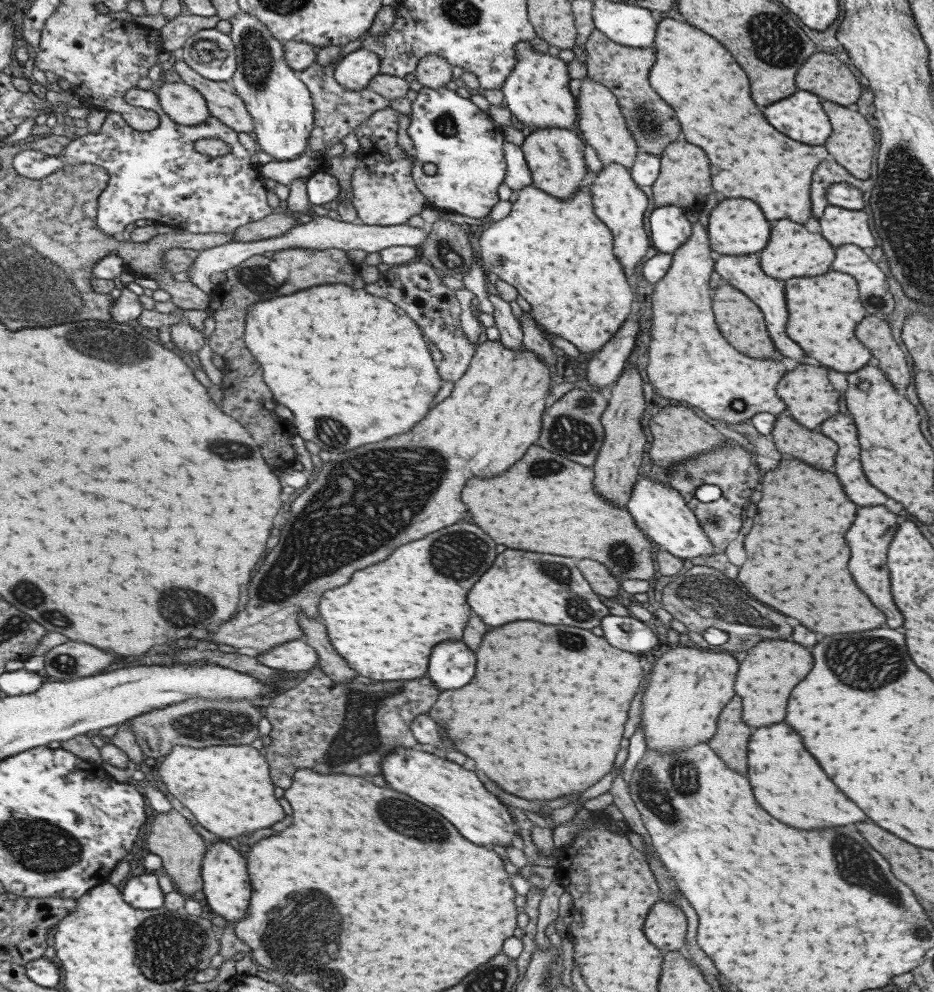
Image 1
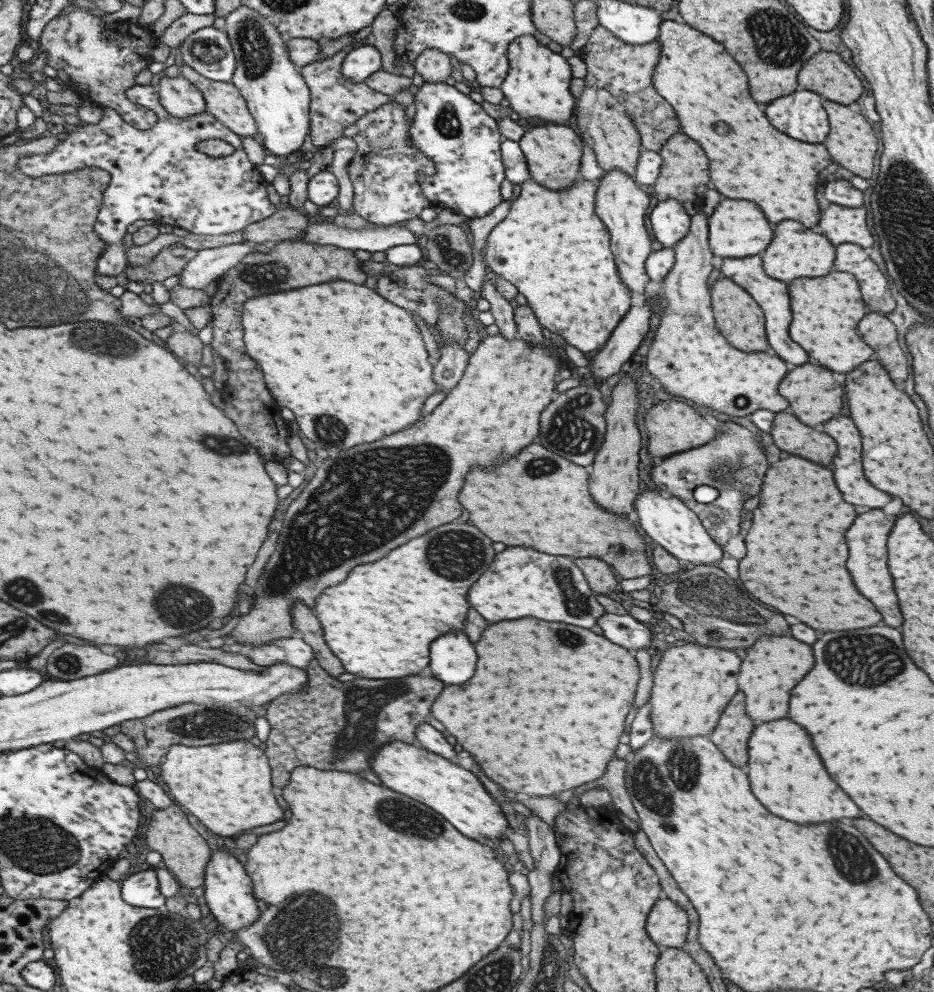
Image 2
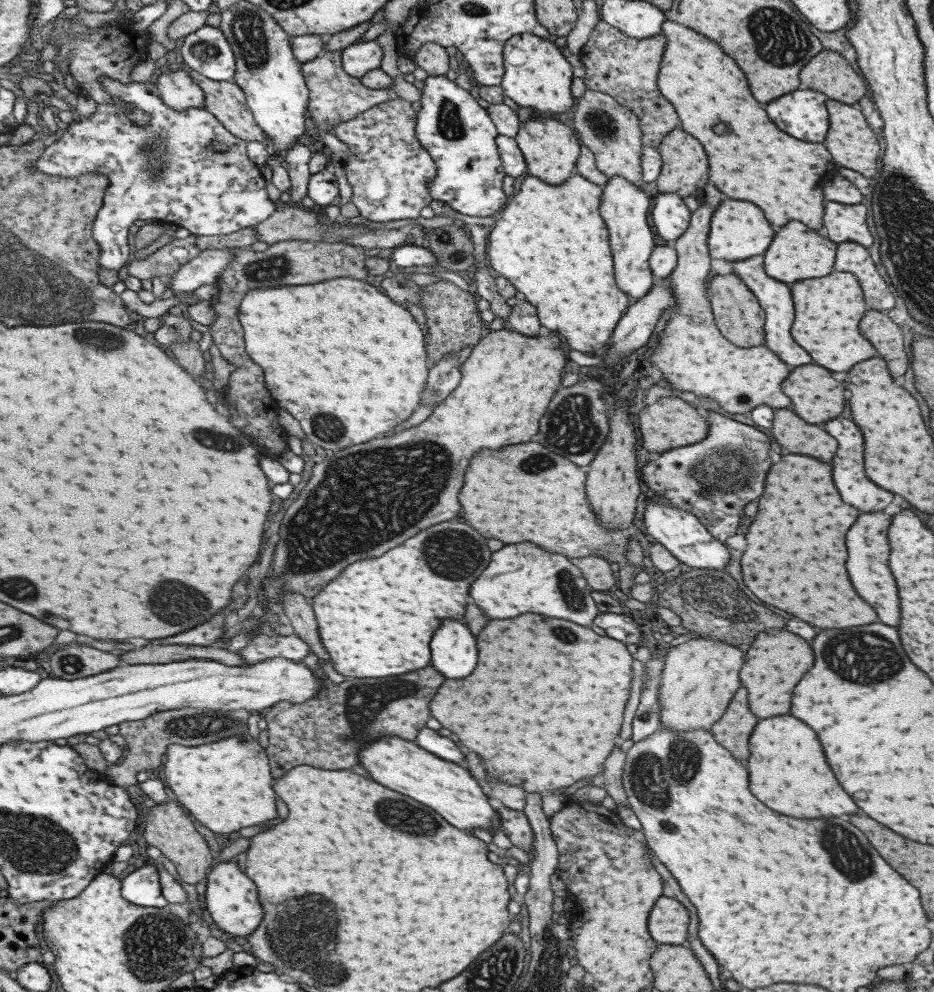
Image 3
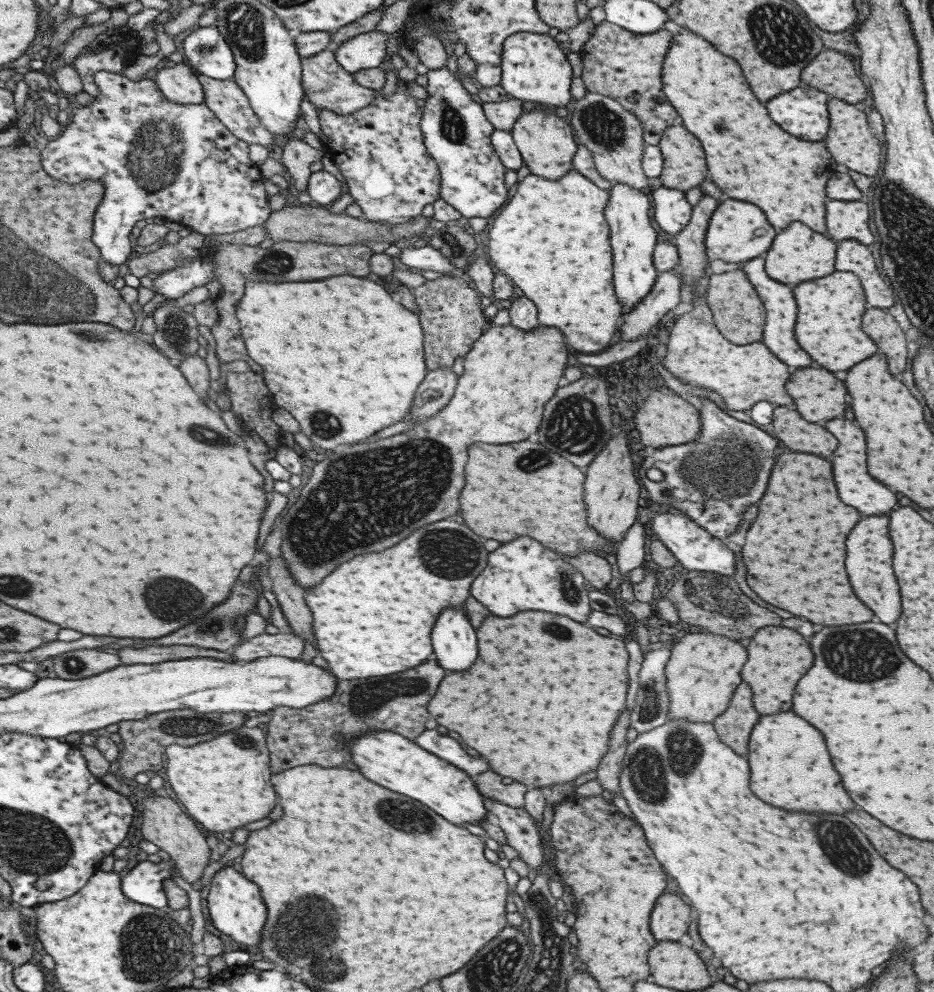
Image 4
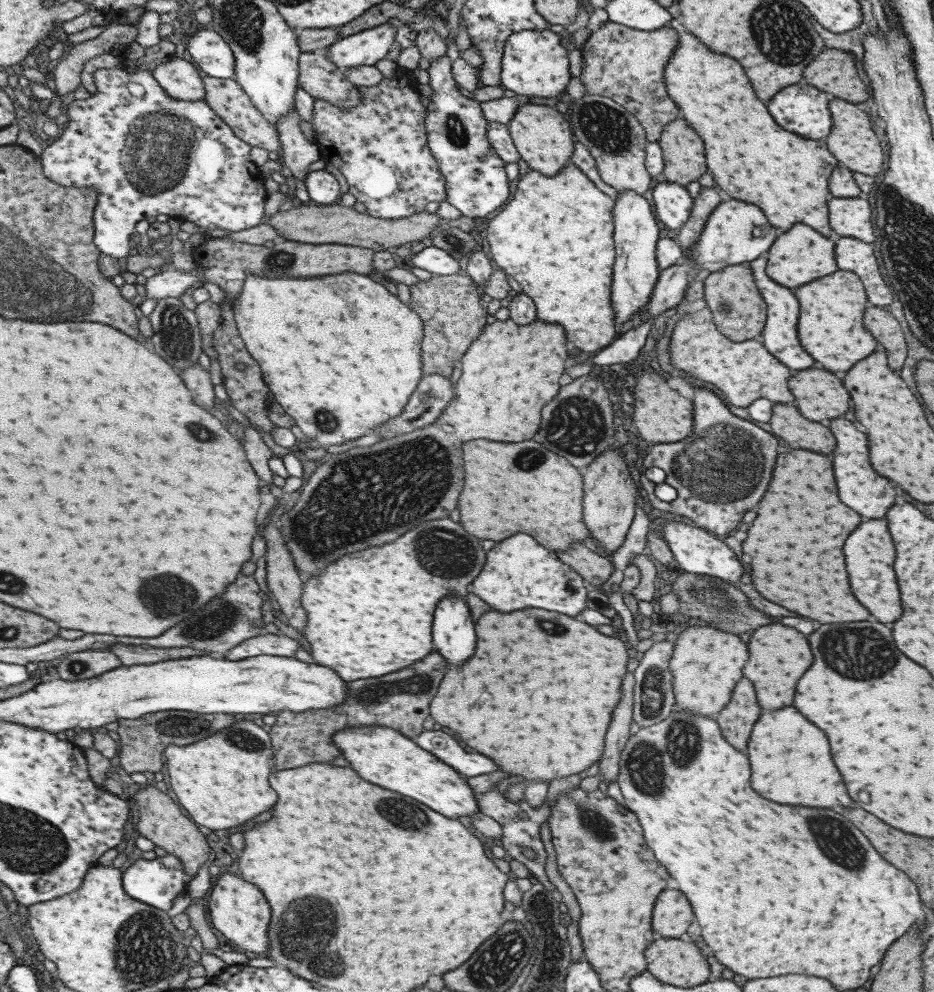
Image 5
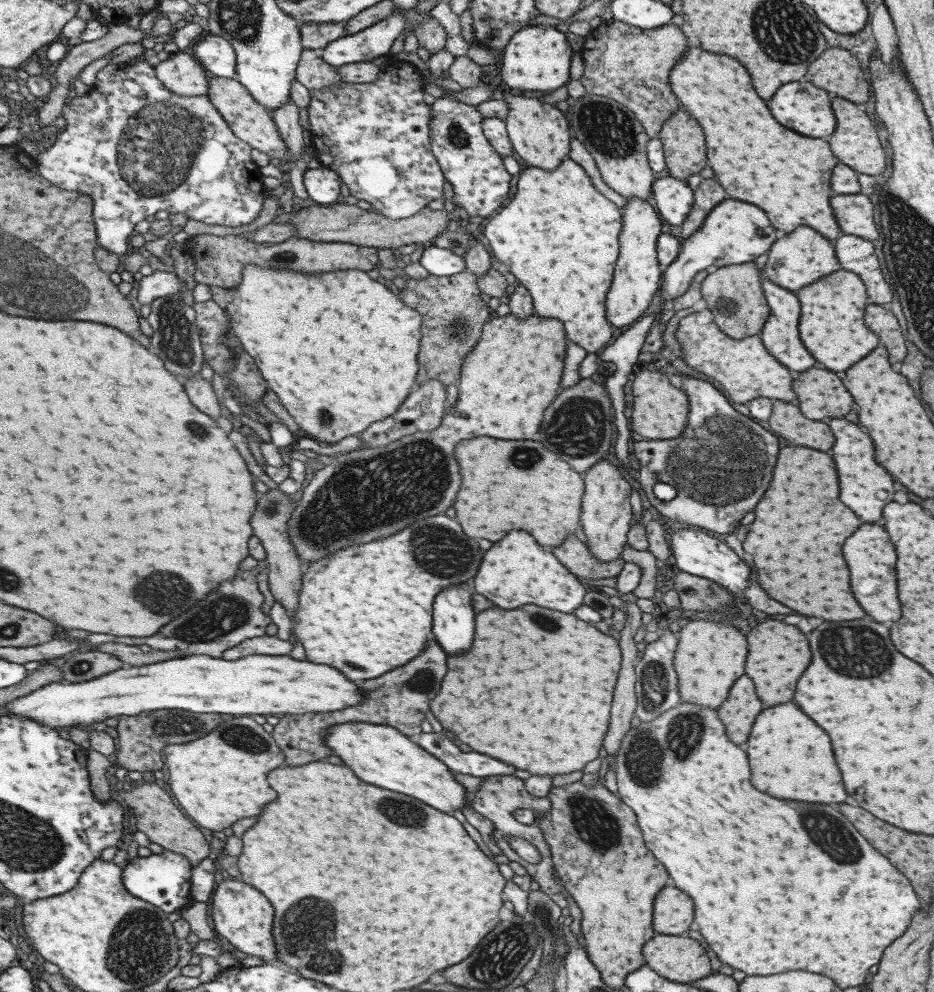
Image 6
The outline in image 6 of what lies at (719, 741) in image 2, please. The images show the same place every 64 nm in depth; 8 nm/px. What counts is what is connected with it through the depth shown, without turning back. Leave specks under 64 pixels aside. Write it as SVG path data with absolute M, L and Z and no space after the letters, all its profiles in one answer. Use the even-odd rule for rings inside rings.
M741 676L731 686L727 700L717 710L717 716L727 732L727 738L733 744L743 744L747 740L755 716L761 710L763 706L753 692L751 680L747 676Z

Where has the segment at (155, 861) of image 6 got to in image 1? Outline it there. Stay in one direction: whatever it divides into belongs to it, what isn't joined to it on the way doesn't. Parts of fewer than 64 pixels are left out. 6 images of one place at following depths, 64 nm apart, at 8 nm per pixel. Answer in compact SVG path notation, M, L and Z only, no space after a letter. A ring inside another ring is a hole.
M146 872L128 879L120 893L128 906L137 911L151 911L162 907L164 895L159 889L155 873Z

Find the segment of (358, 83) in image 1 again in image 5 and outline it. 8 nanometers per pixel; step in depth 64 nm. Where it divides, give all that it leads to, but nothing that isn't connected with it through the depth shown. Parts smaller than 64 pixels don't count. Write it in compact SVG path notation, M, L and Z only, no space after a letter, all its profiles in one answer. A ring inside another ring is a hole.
M383 22L373 28L336 39L327 47L327 57L341 70L359 66L374 66L383 60L393 38L397 26Z

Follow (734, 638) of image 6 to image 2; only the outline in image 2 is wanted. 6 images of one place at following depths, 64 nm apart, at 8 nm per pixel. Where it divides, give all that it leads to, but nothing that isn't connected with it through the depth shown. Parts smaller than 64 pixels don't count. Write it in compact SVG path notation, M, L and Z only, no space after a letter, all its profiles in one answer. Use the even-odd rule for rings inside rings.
M697 642L663 650L653 671L653 685L648 697L653 736L659 740L678 740L708 735L717 724L725 704L737 692L735 674L739 664L735 652L701 646Z

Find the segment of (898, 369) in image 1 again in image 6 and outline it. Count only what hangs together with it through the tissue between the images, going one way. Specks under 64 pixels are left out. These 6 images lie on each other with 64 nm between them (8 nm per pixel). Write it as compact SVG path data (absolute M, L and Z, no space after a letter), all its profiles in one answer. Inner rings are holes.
M867 306L863 320L867 328L871 328L871 332L875 332L879 342L887 348L889 364L901 362L906 352L903 344L906 338L901 335L899 324L895 322L893 314L889 310L883 310L881 306Z

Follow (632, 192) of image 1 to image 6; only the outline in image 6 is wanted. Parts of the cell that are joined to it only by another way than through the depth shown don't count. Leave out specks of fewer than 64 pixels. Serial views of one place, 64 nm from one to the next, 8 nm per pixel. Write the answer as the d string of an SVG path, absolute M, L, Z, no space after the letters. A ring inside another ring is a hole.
M627 198L625 205L621 207L621 229L617 235L619 254L604 308L607 322L616 332L621 326L633 323L643 314L659 288L661 272L656 259L655 242L661 226L657 215L647 202L639 198Z

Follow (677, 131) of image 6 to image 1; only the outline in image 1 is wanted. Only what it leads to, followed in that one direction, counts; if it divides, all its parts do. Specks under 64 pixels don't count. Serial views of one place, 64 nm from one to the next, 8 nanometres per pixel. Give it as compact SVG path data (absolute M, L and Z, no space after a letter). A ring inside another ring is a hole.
M685 140L667 144L660 154L660 169L657 178L651 185L651 200L655 205L654 208L674 205L683 211L691 209L691 206L701 210L701 206L697 204L703 202L709 192L711 192L709 166L707 166L705 154L699 148L687 144Z

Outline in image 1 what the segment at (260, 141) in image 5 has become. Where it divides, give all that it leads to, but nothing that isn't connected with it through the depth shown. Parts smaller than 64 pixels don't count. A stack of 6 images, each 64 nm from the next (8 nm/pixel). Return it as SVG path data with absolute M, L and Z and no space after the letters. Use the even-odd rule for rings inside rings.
M175 54L169 62L179 75L181 82L194 88L207 104L207 110L211 117L216 118L231 130L250 133L253 130L253 122L246 111L245 104L237 96L229 82L219 82L204 79L197 72L189 68Z

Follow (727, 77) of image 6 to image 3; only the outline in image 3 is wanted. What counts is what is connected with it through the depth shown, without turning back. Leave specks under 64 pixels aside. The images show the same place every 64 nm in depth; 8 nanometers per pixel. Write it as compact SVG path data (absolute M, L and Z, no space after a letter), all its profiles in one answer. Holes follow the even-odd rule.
M663 21L661 32L667 40L662 60L657 71L657 88L667 102L673 102L673 108L679 116L681 128L697 138L709 160L709 180L719 192L733 200L749 200L761 208L769 224L783 226L787 220L799 220L807 228L817 230L821 226L821 186L817 184L823 172L835 166L832 156L823 144L807 144L795 140L781 130L777 130L765 116L765 110L751 98L743 72L735 62L723 54L723 50L705 36L679 26L673 21Z

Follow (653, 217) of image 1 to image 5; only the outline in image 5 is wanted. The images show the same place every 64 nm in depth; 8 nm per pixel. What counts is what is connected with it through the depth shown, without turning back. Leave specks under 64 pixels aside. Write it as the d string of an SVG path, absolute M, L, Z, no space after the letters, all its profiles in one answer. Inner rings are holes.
M657 182L652 185L651 200L655 218L667 228L677 230L681 228L692 207L692 199L683 185L671 184L671 182Z

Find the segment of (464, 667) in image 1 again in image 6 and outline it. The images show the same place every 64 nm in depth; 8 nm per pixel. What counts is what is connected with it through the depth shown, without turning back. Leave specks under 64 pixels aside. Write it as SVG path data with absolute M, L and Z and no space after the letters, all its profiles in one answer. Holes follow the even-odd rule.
M465 584L449 586L433 602L433 640L449 656L463 654L473 640L473 610Z

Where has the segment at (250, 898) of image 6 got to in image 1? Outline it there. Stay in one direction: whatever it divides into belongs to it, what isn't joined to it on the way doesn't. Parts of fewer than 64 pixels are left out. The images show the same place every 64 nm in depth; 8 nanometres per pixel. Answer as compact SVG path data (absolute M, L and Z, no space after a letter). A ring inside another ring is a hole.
M226 840L211 843L203 853L201 882L204 899L213 913L225 919L226 923L233 924L244 916L251 893L245 856L229 845Z

